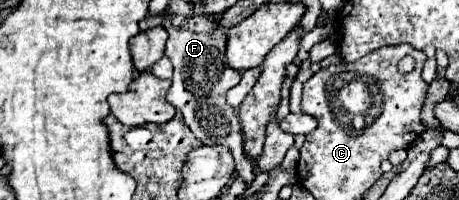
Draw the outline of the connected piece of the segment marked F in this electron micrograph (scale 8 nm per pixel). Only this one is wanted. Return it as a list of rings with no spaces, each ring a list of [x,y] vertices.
[[[174,16],[174,24],[164,24],[170,38],[166,42],[166,56],[174,64],[172,88],[168,92],[168,102],[182,112],[186,126],[194,132],[194,136],[206,144],[222,144],[232,150],[236,160],[236,174],[246,182],[254,180],[252,164],[244,156],[242,148],[242,128],[238,124],[236,110],[226,104],[226,92],[234,88],[242,74],[232,70],[226,62],[226,42],[228,42],[228,26],[220,26],[210,16]]]

